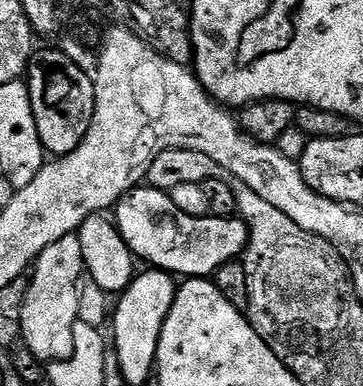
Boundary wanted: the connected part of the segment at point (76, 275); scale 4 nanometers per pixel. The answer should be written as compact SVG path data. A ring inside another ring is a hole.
M79 233L67 234L62 236L62 240L54 240L54 244L47 246L31 267L28 291L20 313L20 336L26 349L41 363L61 362L74 352L74 324L78 320L78 296L85 274Z

